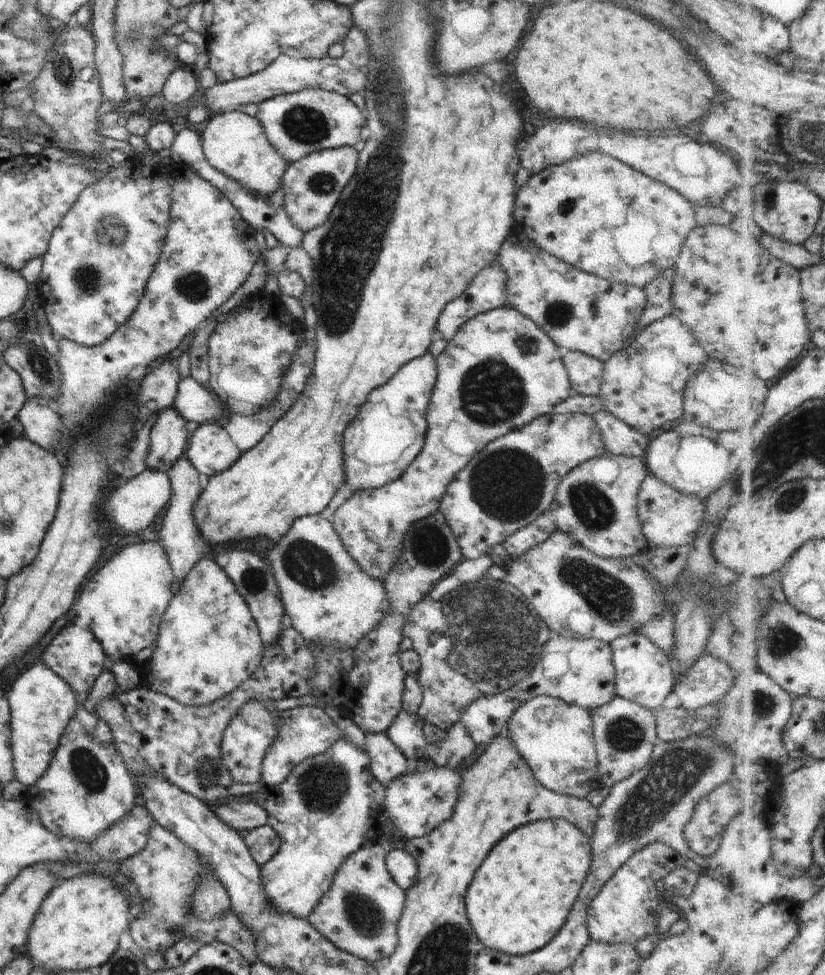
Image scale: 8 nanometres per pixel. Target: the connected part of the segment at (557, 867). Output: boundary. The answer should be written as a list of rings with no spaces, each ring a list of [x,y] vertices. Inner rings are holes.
[[[542,819],[509,832],[476,870],[465,896],[467,915],[484,947],[525,955],[548,945],[564,926],[588,876],[592,847],[575,824]]]

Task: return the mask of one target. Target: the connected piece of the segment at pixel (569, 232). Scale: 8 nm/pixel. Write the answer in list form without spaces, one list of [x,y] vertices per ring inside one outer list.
[[[600,151],[575,156],[572,160],[561,162],[560,164],[545,168],[539,173],[532,174],[529,180],[524,183],[524,186],[515,191],[512,218],[514,228],[518,226],[520,235],[524,235],[526,239],[533,242],[540,250],[555,256],[558,260],[563,260],[585,273],[599,276],[607,281],[629,284],[630,286],[642,287],[643,289],[656,276],[660,276],[664,270],[674,268],[685,238],[697,226],[693,204],[688,202],[677,190],[646,176],[644,173],[638,172],[635,168]]]

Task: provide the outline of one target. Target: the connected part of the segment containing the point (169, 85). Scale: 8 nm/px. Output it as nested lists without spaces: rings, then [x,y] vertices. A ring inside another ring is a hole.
[[[178,67],[166,79],[161,94],[167,106],[183,106],[194,101],[199,87],[196,73]]]

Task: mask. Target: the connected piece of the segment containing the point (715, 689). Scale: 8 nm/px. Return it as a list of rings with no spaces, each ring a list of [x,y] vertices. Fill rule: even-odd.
[[[702,654],[673,688],[680,705],[697,709],[716,704],[732,688],[735,679],[728,664],[712,655]]]

